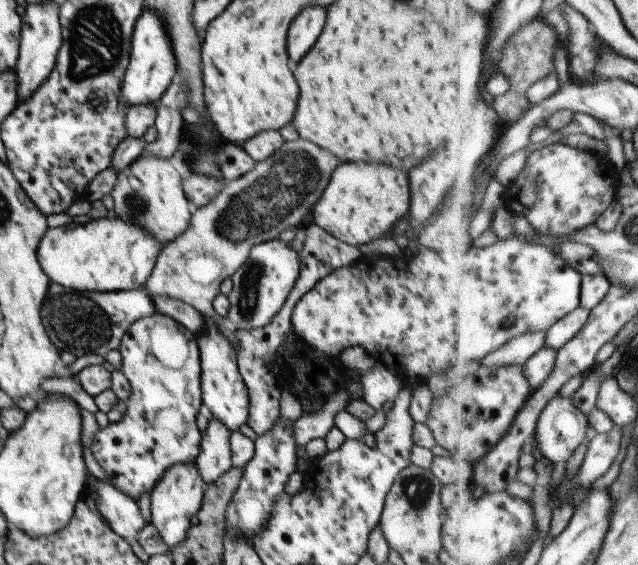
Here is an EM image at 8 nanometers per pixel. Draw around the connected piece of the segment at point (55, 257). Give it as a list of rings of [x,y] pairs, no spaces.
[[[113,214],[100,219],[91,219],[85,225],[70,224],[48,228],[36,246],[36,259],[41,270],[51,283],[71,291],[128,291],[139,289],[151,274],[155,259],[163,248],[149,231],[134,225],[130,220],[120,219]]]

